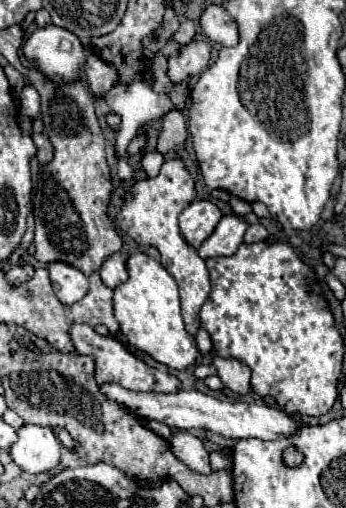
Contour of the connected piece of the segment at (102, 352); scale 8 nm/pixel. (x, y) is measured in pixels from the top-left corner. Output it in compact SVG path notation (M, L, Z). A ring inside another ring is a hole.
M71 323L69 337L71 337L71 343L73 343L73 347L75 347L75 351L79 355L87 355L87 357L91 357L95 361L95 381L99 385L115 383L115 385L121 385L121 387L125 387L129 391L155 391L155 393L179 391L181 383L179 383L179 379L175 375L161 371L161 383L159 383L157 369L145 365L141 359L137 359L133 353L129 353L123 343L119 343L111 335L107 335L107 337L99 335L93 327L89 327L85 323Z

